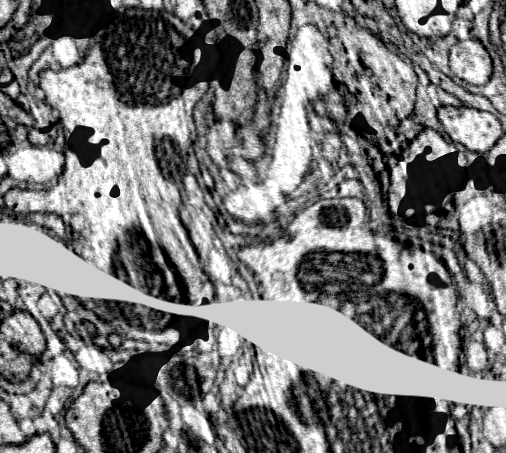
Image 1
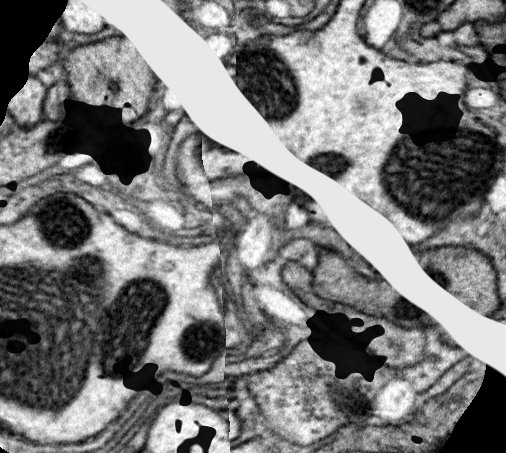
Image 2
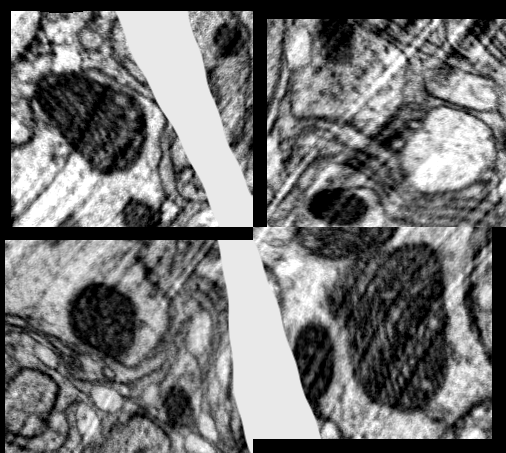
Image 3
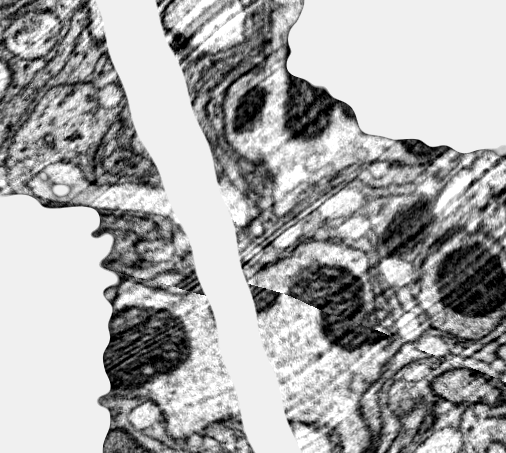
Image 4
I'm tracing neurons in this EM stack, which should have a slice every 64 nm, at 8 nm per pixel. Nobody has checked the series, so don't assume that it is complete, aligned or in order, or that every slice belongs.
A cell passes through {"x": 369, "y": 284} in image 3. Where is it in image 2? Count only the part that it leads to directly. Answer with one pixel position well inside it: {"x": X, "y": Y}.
{"x": 134, "y": 304}

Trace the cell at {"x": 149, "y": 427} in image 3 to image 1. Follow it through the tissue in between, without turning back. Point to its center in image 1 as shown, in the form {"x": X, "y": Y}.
{"x": 124, "y": 425}

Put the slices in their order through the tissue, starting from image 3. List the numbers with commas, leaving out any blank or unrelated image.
3, 2, 1, 4

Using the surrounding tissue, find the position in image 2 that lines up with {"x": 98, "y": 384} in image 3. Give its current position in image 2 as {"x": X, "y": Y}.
{"x": 229, "y": 52}

